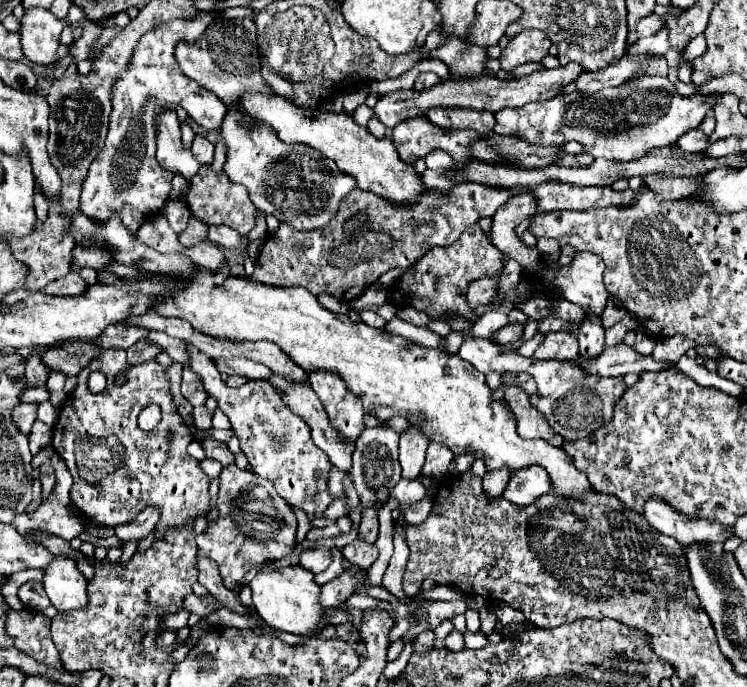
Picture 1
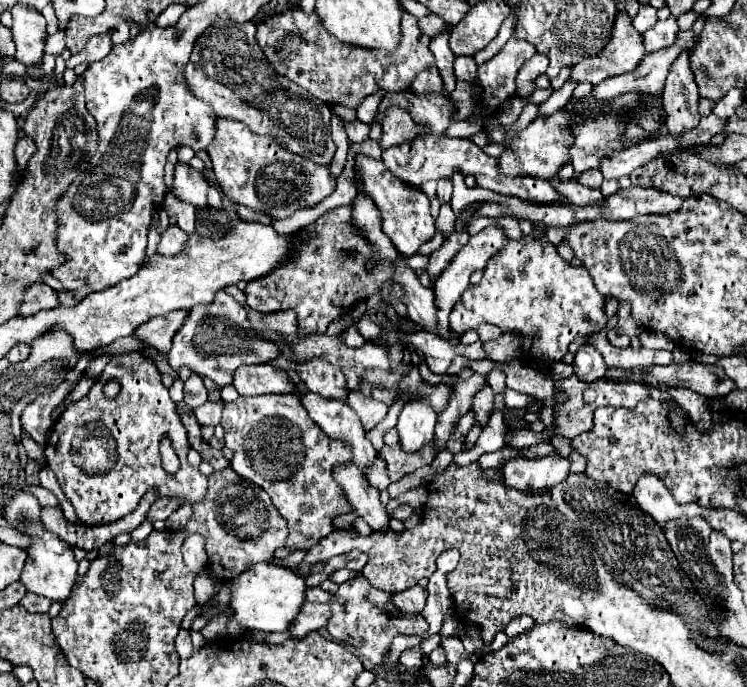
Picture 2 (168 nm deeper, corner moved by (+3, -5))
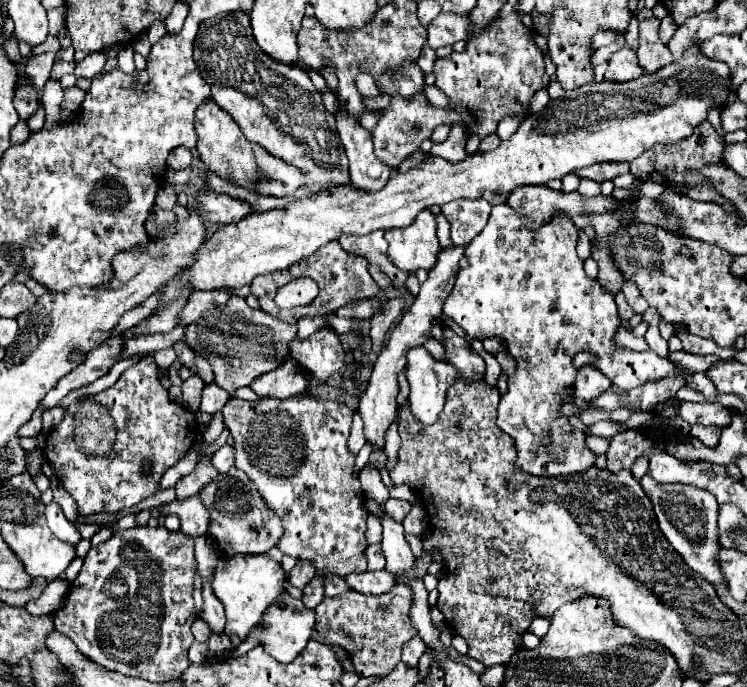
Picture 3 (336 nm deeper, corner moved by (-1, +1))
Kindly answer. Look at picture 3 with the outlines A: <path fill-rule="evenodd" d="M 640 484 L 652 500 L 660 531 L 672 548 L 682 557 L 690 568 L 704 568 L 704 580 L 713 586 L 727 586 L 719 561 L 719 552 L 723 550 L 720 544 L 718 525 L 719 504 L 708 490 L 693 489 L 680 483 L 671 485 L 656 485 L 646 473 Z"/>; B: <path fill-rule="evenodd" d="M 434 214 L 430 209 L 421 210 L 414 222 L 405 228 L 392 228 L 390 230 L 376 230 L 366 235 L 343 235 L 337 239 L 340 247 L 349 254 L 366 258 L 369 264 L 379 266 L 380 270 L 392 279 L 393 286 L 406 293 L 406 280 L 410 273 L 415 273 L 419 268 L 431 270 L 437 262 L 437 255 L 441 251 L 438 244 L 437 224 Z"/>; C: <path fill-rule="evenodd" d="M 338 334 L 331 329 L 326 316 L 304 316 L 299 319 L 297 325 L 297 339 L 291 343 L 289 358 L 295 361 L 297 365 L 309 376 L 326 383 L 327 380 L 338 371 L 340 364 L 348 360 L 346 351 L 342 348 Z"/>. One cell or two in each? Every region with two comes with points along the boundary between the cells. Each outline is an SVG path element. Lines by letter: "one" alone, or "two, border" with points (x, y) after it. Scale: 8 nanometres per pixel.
A: one
B: two, border (384, 231), (383, 236), (388, 245), (386, 249), (387, 255), (397, 267), (409, 273)
C: two, border (330, 328), (324, 327), (312, 333), (306, 339), (297, 339)

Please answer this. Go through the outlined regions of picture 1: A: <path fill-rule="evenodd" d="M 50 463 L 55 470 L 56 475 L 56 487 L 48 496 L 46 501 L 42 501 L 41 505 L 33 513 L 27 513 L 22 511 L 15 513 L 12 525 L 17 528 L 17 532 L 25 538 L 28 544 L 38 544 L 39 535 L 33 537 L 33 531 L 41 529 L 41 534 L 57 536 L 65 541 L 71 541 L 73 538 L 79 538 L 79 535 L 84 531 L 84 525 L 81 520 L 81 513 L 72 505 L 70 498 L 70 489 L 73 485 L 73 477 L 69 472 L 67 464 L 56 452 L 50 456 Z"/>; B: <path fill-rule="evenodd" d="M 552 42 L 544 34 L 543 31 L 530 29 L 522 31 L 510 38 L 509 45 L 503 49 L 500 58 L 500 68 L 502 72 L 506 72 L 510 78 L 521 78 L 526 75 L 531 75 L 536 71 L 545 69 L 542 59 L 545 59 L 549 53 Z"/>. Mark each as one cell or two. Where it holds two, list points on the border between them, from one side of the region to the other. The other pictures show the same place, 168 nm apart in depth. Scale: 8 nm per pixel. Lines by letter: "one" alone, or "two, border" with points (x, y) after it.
A: one
B: two, border (541, 62), (529, 61), (518, 65), (507, 73)

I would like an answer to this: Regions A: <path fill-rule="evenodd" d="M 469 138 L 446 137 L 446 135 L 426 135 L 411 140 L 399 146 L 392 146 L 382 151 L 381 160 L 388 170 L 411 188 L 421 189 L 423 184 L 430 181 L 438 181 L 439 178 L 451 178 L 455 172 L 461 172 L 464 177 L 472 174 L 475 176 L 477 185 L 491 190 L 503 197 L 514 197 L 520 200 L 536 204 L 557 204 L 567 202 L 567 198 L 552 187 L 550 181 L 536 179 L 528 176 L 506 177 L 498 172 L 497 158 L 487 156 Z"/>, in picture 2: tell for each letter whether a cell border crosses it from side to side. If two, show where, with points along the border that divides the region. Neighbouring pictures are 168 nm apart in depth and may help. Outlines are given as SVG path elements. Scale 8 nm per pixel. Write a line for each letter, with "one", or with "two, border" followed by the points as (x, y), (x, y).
A: one

